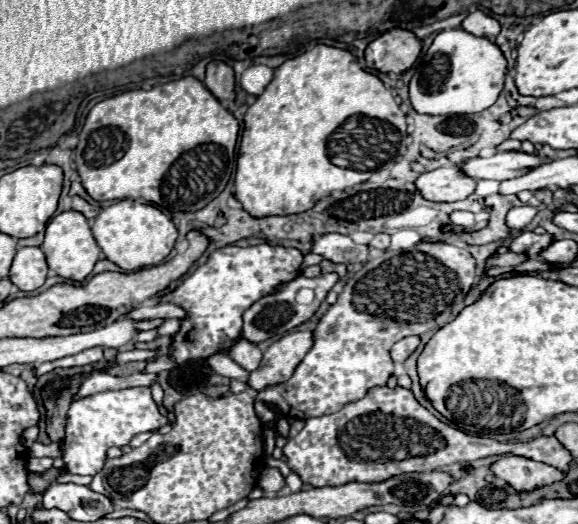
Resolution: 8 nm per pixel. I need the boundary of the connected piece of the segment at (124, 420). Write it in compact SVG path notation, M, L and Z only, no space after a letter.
M128 387L118 391L104 391L72 403L68 409L66 437L62 441L62 459L68 473L96 475L104 469L106 451L110 447L124 447L134 435L142 431L156 431L166 425L168 419L158 413L152 401L150 387Z

